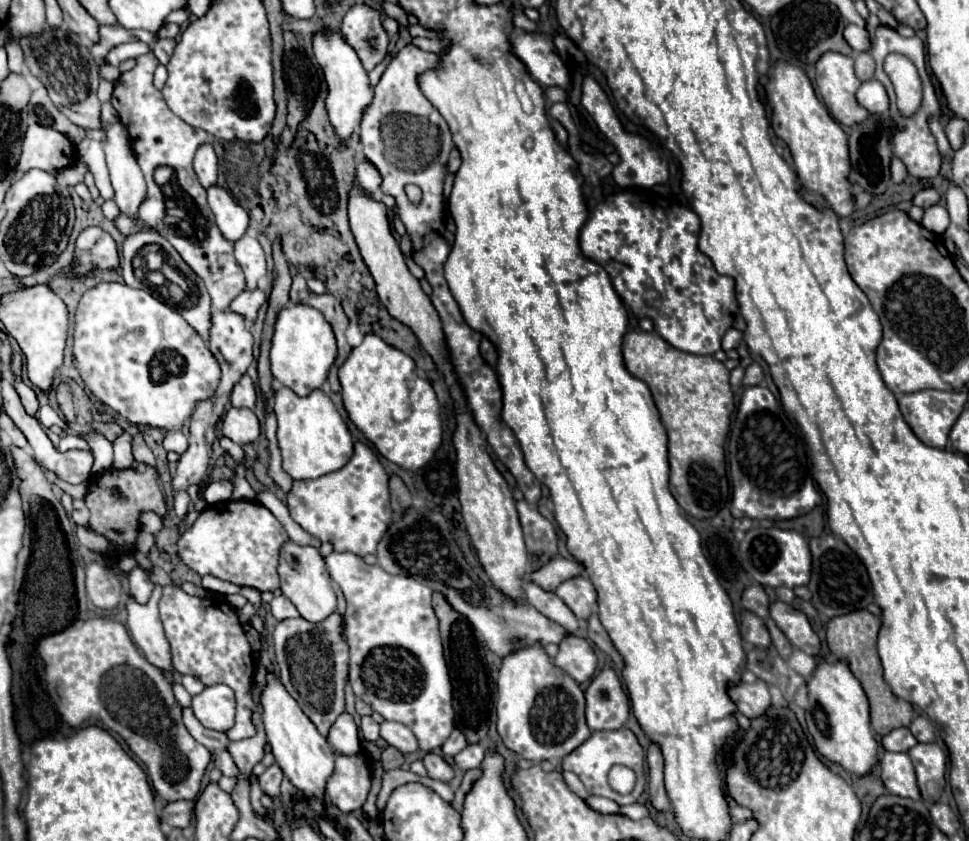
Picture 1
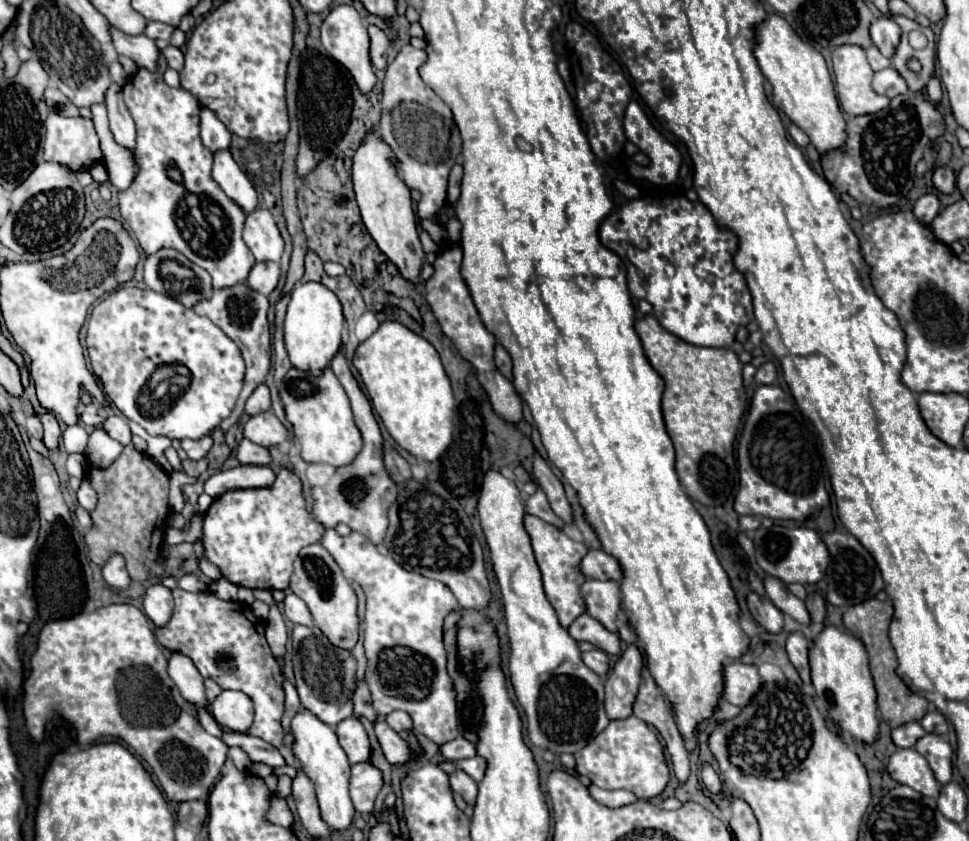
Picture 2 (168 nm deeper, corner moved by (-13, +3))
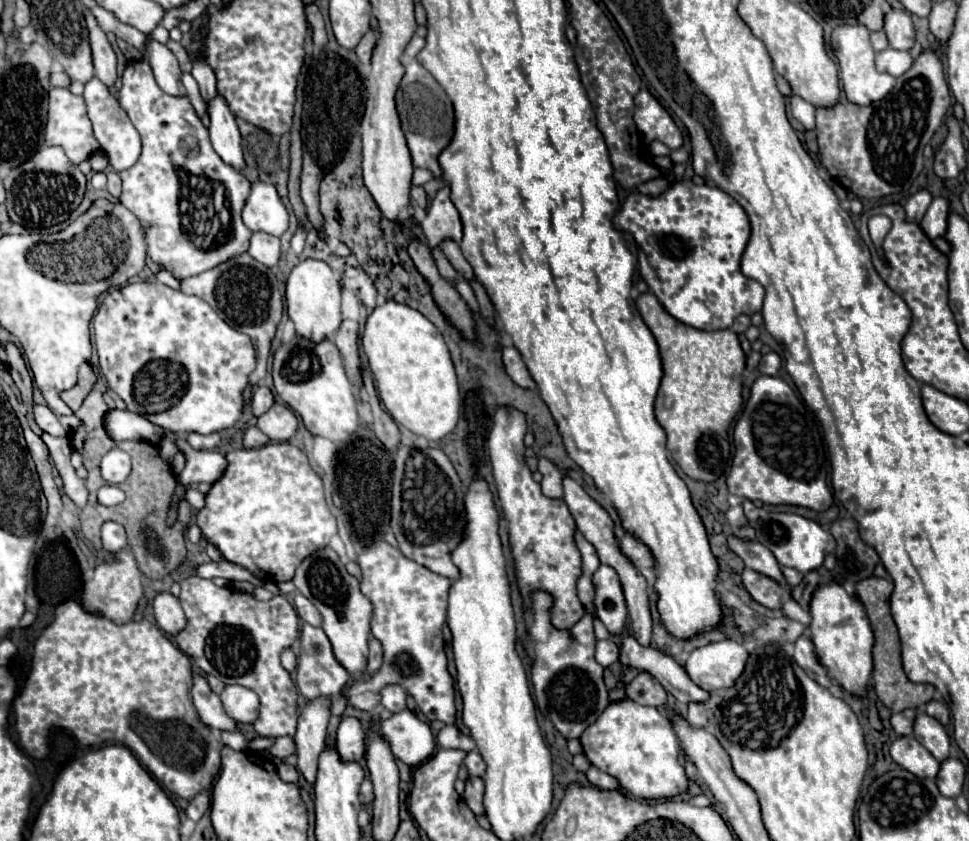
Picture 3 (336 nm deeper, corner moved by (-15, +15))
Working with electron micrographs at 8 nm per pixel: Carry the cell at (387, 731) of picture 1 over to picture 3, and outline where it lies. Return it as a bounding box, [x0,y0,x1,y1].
[381,684,407,714]

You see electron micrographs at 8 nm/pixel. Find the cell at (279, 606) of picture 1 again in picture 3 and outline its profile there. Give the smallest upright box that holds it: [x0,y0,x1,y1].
[293,592,321,626]

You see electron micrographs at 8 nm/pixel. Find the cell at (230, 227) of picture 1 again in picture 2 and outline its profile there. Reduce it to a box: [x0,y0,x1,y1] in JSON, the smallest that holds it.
[213,150,257,212]

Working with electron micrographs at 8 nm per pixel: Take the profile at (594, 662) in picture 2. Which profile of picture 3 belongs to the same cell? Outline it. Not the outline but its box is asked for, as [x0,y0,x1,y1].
[595,640,619,666]

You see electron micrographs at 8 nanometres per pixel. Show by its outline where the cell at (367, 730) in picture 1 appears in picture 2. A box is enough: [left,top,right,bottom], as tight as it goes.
[375,722,413,766]

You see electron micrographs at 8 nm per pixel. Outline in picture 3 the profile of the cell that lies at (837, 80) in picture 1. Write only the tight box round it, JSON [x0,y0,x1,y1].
[831,26,895,106]

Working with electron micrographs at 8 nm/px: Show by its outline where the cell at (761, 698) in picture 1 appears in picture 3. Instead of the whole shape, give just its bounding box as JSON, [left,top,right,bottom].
[685,640,749,692]

